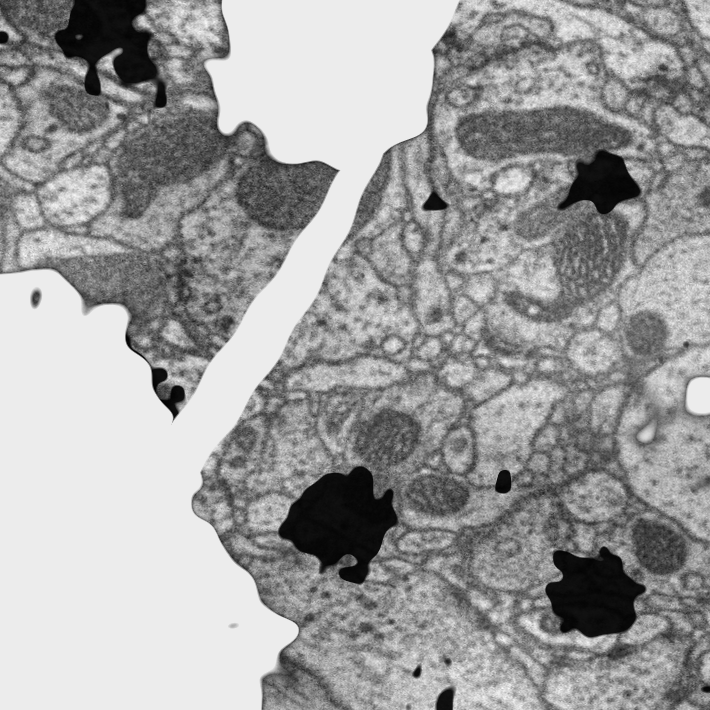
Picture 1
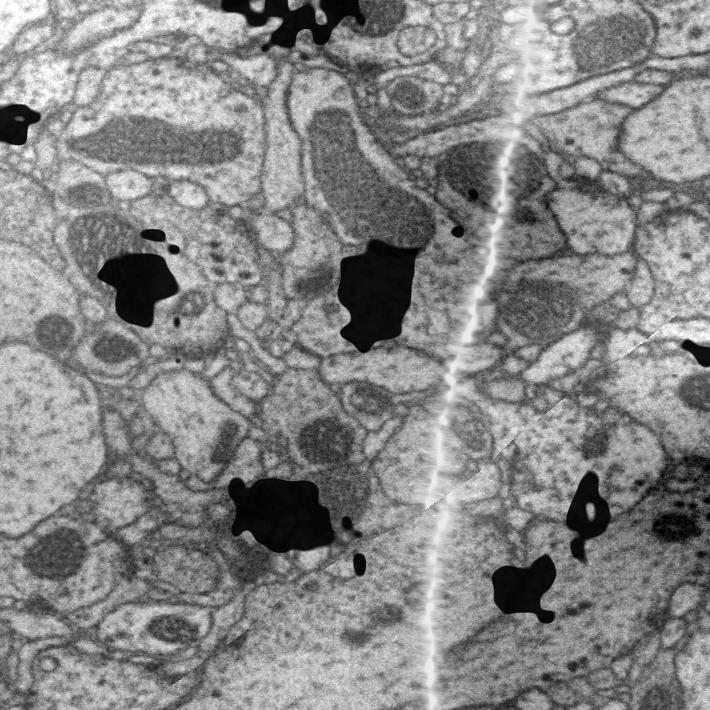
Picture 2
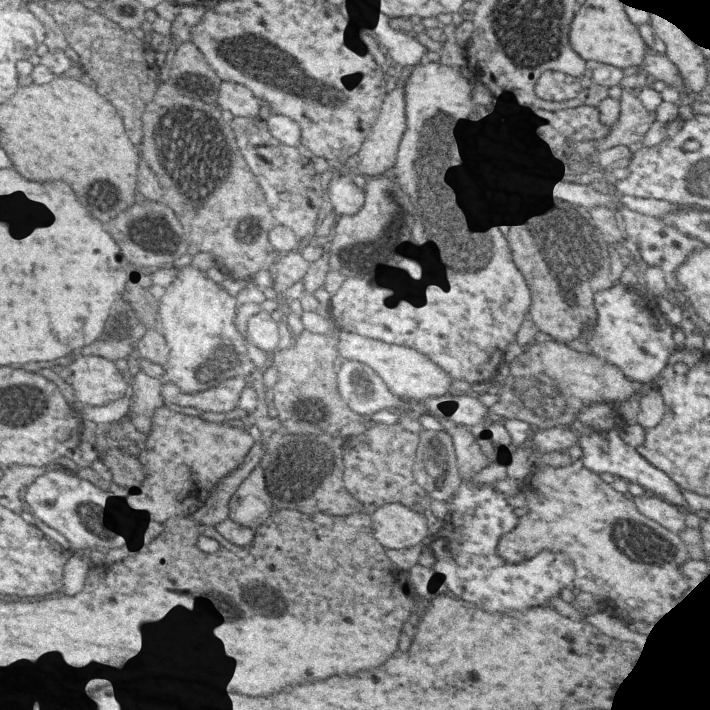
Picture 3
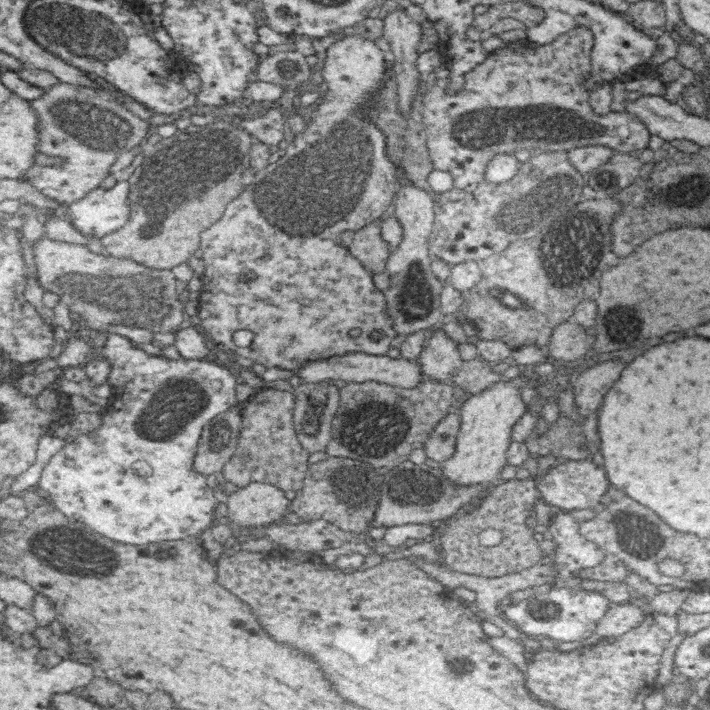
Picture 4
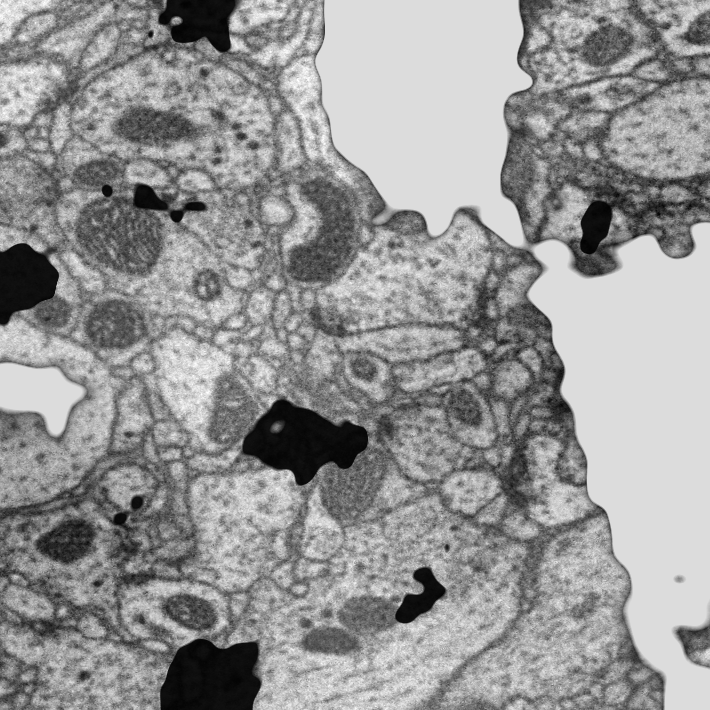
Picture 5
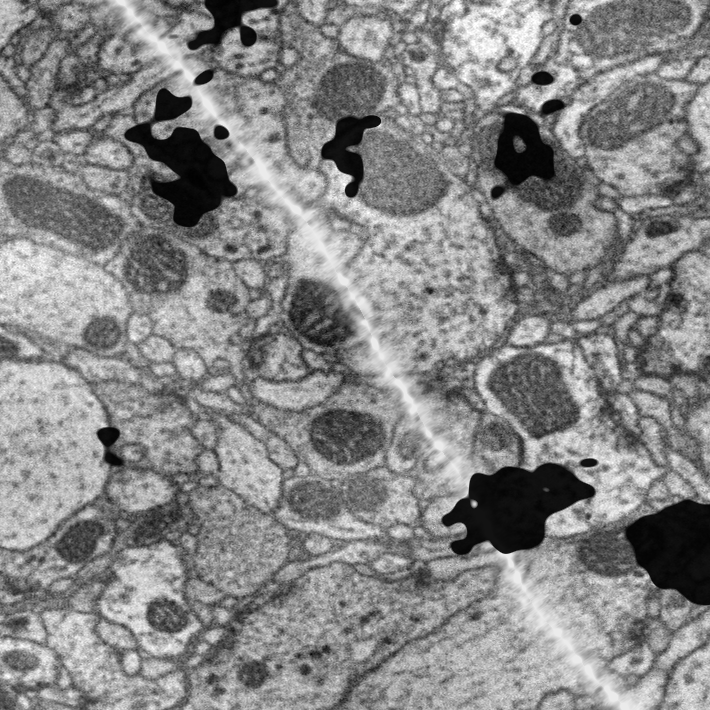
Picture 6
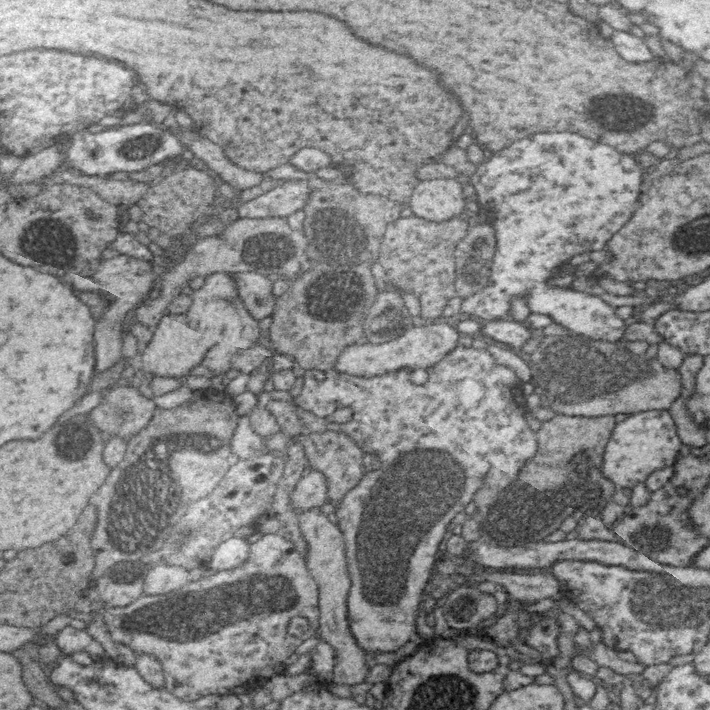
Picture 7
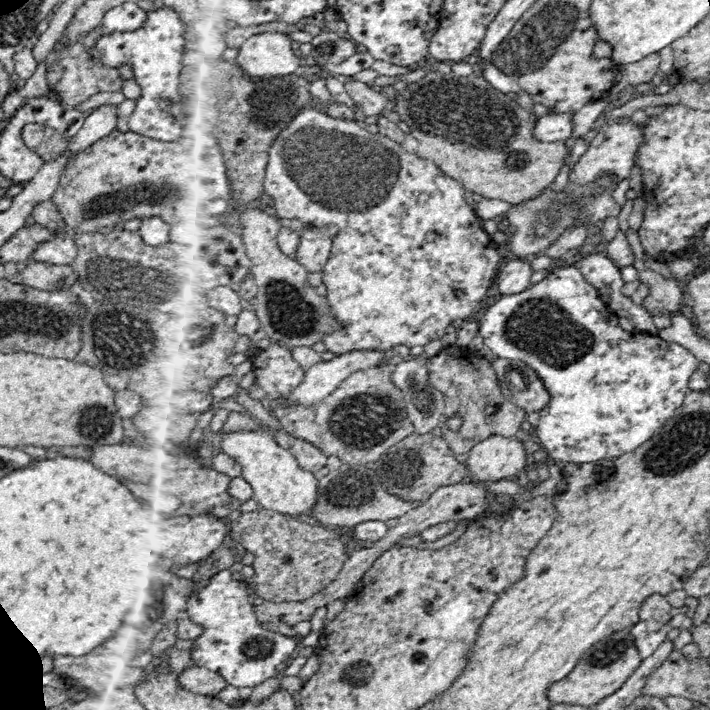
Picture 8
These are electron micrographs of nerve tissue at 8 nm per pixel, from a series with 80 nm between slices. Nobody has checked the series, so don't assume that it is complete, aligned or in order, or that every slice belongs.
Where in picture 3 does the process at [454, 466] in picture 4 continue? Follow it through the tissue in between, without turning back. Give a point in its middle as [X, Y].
[197, 317]

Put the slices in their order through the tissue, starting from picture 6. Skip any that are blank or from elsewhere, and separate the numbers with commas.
6, 8, 4, 1, 7, 2, 3, 5

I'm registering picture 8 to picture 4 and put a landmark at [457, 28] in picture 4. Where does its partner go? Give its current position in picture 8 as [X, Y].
[150, 89]

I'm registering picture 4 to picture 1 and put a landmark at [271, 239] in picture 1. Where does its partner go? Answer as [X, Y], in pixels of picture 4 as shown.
[289, 250]

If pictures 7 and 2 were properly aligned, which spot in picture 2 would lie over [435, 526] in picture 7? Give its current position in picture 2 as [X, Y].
[398, 178]

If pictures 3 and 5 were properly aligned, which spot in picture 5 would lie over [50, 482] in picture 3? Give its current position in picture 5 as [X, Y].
[130, 597]

